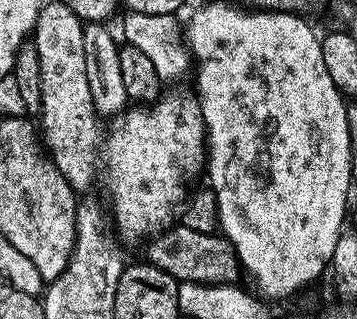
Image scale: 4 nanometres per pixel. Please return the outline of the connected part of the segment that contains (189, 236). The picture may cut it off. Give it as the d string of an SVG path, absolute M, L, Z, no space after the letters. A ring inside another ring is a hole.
M171 226L166 231L157 233L147 244L150 245L146 248L145 259L160 270L172 274L179 282L234 284L237 276L240 276L238 255L221 234Z

